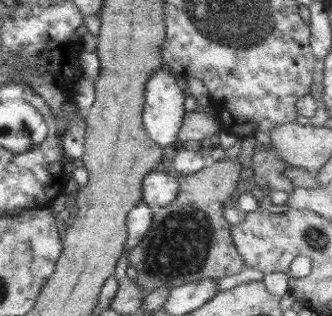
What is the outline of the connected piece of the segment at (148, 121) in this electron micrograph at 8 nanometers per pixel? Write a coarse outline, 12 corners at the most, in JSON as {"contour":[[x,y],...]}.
{"contour":[[163,67],[149,79],[145,131],[178,145],[187,93]]}

